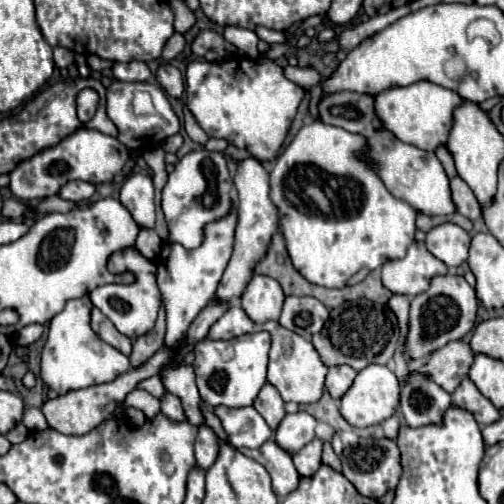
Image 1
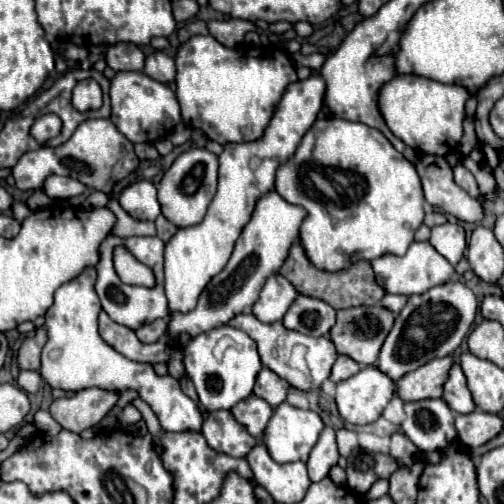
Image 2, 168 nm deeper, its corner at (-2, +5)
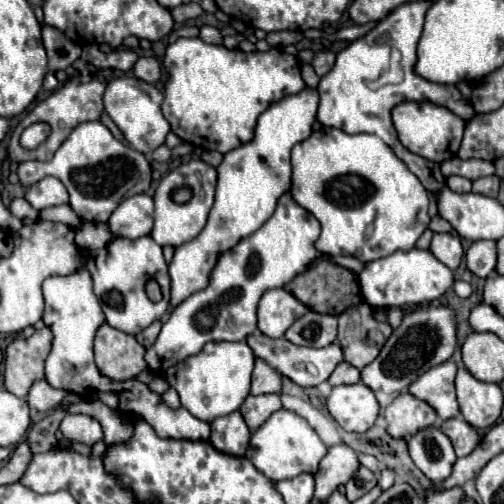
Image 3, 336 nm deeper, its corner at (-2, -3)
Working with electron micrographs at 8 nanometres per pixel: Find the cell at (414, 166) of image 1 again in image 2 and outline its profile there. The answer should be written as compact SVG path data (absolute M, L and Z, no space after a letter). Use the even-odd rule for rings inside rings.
M424 156L418 160L416 170L422 178L424 196L428 204L446 214L456 216L460 222L480 222L484 218L482 200L468 196L452 178L452 168L442 156Z

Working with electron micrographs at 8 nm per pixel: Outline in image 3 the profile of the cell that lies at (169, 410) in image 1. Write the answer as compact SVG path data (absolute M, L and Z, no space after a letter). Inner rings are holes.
M80 270L72 276L52 276L44 282L44 324L52 330L52 350L46 358L46 382L52 388L74 392L84 400L102 400L112 410L134 412L144 418L160 438L184 438L184 440L208 440L210 424L192 416L186 408L170 408L160 394L150 390L148 384L138 378L116 382L106 378L94 364L92 342L98 326L104 322L104 312L92 292L92 278L88 270Z

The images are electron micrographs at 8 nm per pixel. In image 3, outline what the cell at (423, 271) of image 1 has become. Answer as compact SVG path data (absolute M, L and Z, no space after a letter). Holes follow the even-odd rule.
M412 248L410 252L394 252L390 256L364 264L364 270L358 274L358 280L360 290L364 292L364 300L370 306L388 308L404 304L422 304L442 298L444 292L454 284L454 274L430 250Z

